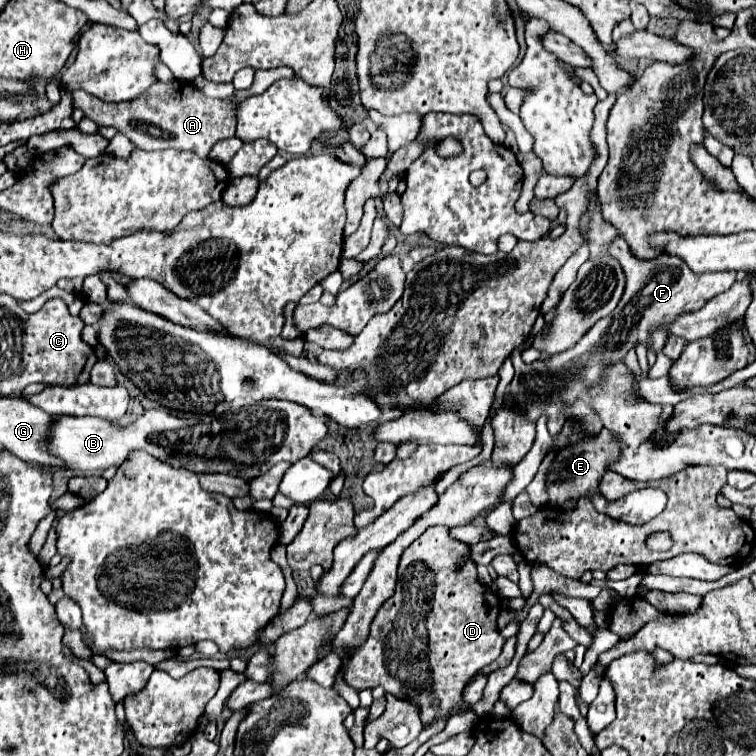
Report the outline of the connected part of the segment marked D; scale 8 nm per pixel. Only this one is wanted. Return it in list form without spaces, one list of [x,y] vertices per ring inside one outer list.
[[[433,526],[425,530],[401,556],[399,562],[399,576],[397,576],[397,592],[383,602],[375,620],[371,622],[371,630],[367,640],[353,648],[347,664],[343,668],[343,678],[355,690],[371,690],[379,686],[379,680],[401,680],[415,688],[423,688],[421,694],[401,694],[395,696],[409,698],[411,702],[419,704],[423,724],[427,726],[437,716],[449,712],[461,698],[461,690],[467,680],[481,670],[483,666],[491,664],[499,658],[505,638],[499,634],[497,616],[501,612],[501,598],[485,588],[477,578],[475,564],[467,562],[461,570],[457,570],[457,560],[465,554],[467,546],[449,538],[445,526]]]

